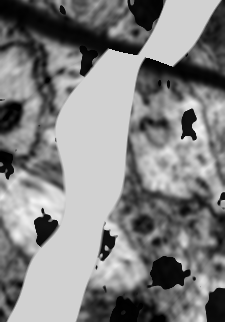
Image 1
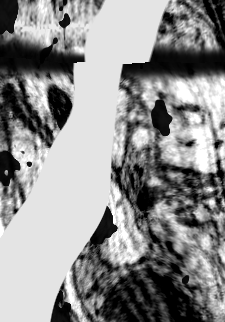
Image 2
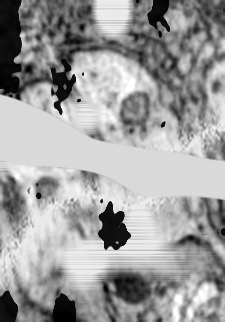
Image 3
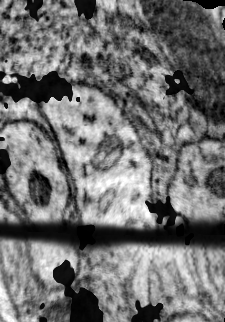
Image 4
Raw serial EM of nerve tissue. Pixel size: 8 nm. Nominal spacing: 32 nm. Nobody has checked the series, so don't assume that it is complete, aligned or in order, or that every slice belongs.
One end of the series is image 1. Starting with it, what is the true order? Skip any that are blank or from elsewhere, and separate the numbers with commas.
1, 2, 4, 3

